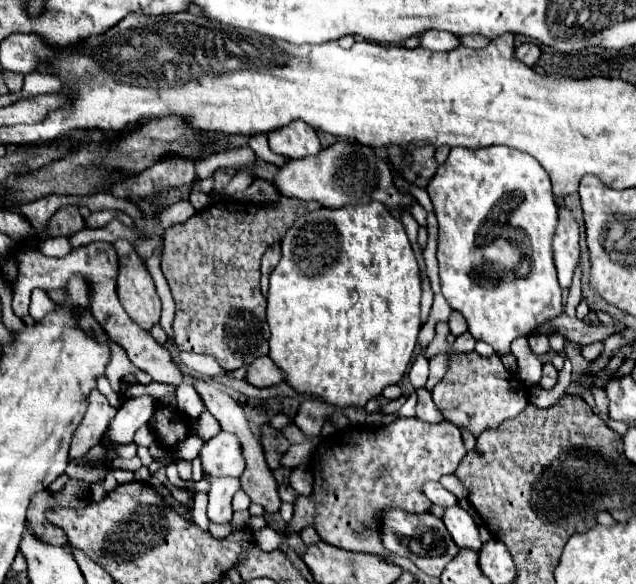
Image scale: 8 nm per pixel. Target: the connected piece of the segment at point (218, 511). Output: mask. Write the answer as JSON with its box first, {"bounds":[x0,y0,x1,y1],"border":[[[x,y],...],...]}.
{"bounds":[207,478,241,524],"border":[[[209,478],[211,490],[209,490],[209,508],[207,516],[215,524],[231,522],[233,510],[231,510],[231,498],[237,490],[241,490],[239,478]]]}

